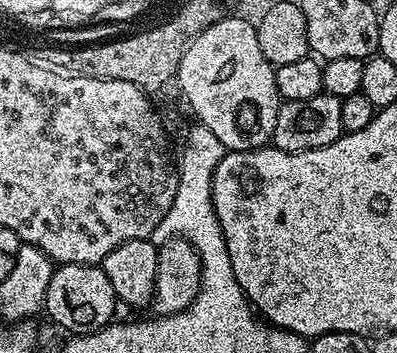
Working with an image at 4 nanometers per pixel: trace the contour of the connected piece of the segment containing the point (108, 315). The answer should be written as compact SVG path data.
M63 264L53 269L51 286L47 286L44 315L49 315L65 332L74 337L91 336L100 328L108 328L114 319L113 311L119 308L111 281L100 266L95 264Z

